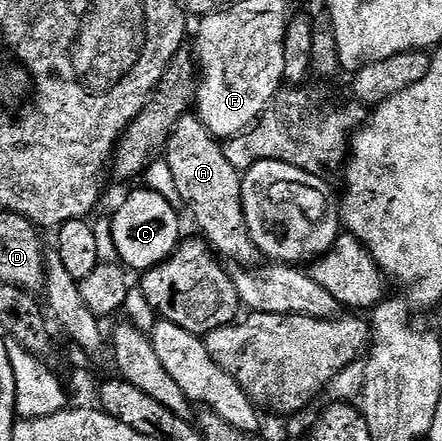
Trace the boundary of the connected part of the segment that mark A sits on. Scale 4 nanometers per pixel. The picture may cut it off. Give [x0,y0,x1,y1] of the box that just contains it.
[165,113,261,265]

